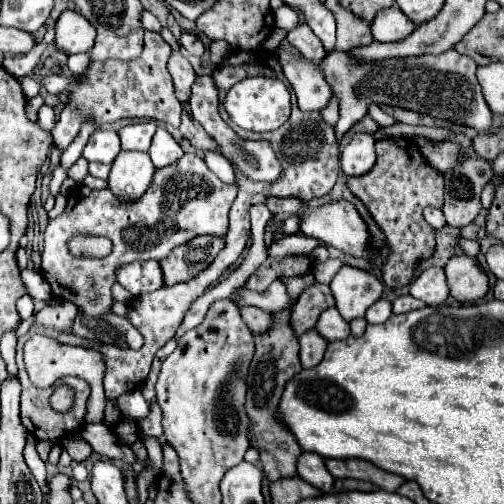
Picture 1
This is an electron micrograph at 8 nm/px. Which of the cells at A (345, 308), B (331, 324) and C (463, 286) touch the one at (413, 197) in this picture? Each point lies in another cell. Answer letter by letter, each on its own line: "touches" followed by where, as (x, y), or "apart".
A: touches (381, 280)
B: apart
C: apart

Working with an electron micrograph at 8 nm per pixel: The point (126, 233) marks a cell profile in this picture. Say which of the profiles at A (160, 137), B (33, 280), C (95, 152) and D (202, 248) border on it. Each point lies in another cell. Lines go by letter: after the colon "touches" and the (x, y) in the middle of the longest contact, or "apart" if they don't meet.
A: touches (172, 163)
B: touches (47, 283)
C: apart
D: touches (191, 239)

